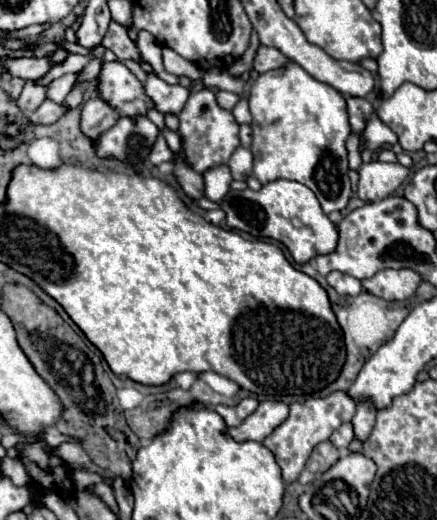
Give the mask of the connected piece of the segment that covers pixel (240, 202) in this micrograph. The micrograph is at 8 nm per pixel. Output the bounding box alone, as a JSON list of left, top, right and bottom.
[220,180,336,264]

